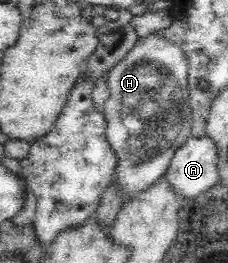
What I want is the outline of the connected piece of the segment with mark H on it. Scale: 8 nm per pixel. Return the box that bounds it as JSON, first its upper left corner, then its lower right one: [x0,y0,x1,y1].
[103,31,192,205]

